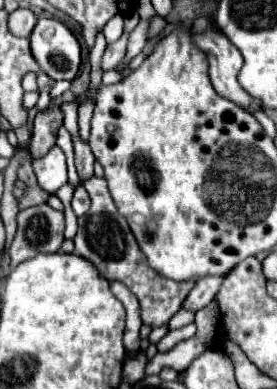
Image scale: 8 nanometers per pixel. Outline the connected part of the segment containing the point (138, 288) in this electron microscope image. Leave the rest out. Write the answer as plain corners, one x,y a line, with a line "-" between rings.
94,174
92,178
88,178
88,182
82,182
82,186
88,190
92,206
84,216
78,218
78,232
74,238
76,254
90,260
108,280
118,280
126,284
138,296
144,324
168,324
170,318
180,310
194,282
172,282
170,278
160,278
160,274
156,274
148,266
148,260
144,258
144,254
140,254
140,246
136,246
136,238
128,228
126,218
116,210
116,204
108,192
104,178
98,178

